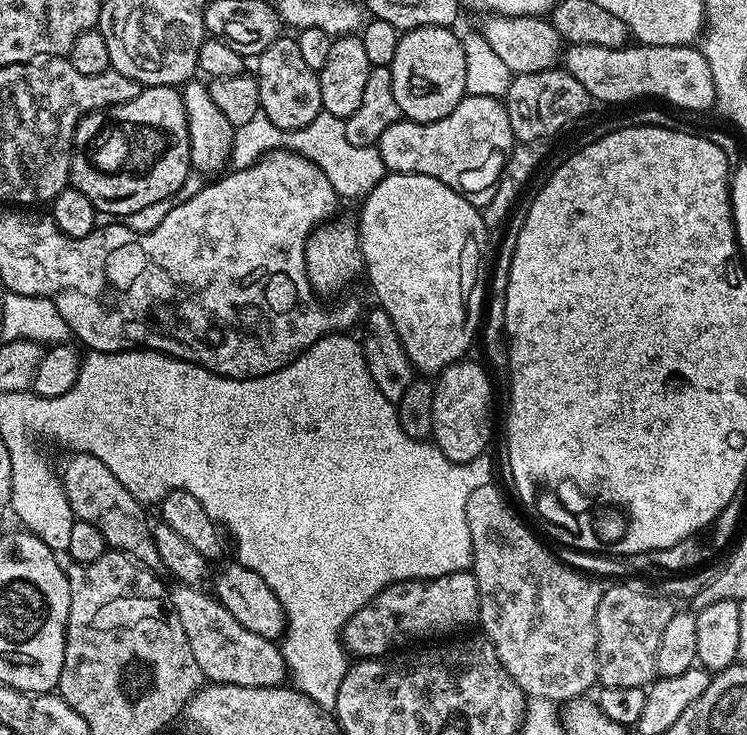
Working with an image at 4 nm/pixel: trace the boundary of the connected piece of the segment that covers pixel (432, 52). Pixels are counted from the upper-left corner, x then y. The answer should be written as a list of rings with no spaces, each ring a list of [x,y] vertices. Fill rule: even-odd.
[[[422,26],[403,33],[391,64],[394,99],[405,120],[438,122],[466,95],[466,50],[451,27]]]

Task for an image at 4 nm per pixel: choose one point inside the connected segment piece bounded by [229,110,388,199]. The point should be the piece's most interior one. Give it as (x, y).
(353, 171)

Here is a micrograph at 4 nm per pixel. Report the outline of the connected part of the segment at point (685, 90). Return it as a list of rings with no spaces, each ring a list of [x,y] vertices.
[[[637,43],[636,48],[607,48],[593,44],[574,44],[563,53],[563,67],[582,86],[586,86],[589,97],[593,101],[601,100],[604,104],[624,104],[627,100],[640,100],[643,96],[653,96],[656,100],[665,100],[676,108],[685,108],[688,112],[704,112],[716,103],[714,78],[710,74],[710,66],[701,49],[696,46],[654,46],[653,44]]]

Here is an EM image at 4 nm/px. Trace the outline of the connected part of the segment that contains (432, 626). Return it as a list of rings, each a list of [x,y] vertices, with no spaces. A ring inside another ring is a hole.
[[[471,571],[455,572],[445,576],[435,576],[429,580],[403,580],[400,584],[391,584],[380,593],[358,614],[350,618],[344,627],[344,647],[356,658],[379,658],[389,651],[388,644],[396,644],[399,640],[412,640],[415,636],[440,636],[443,632],[456,632],[459,628],[475,625],[480,619],[480,591],[478,582]]]

